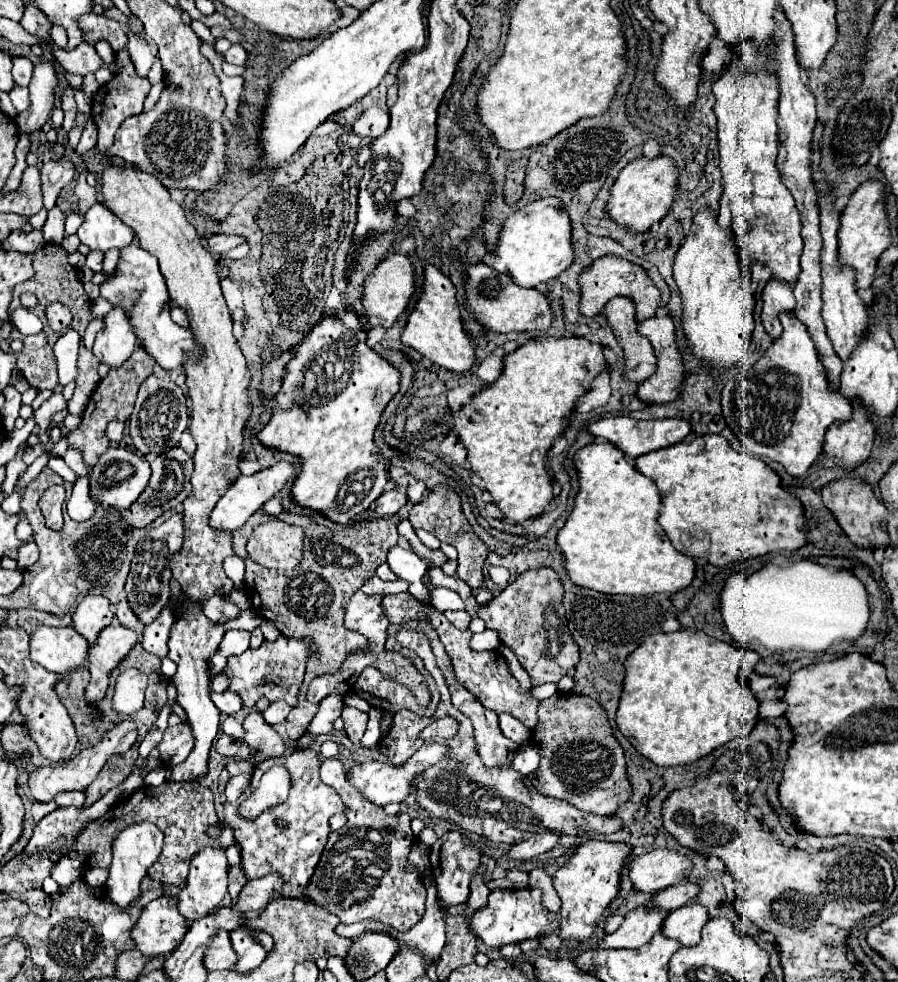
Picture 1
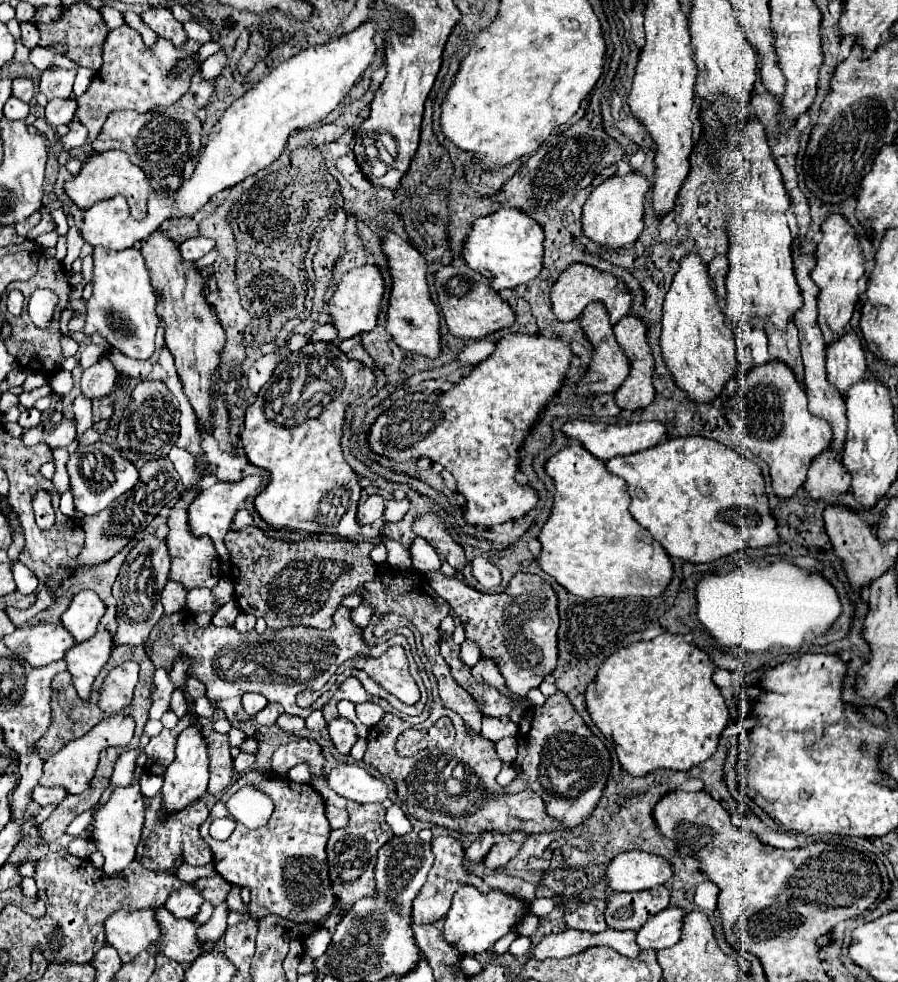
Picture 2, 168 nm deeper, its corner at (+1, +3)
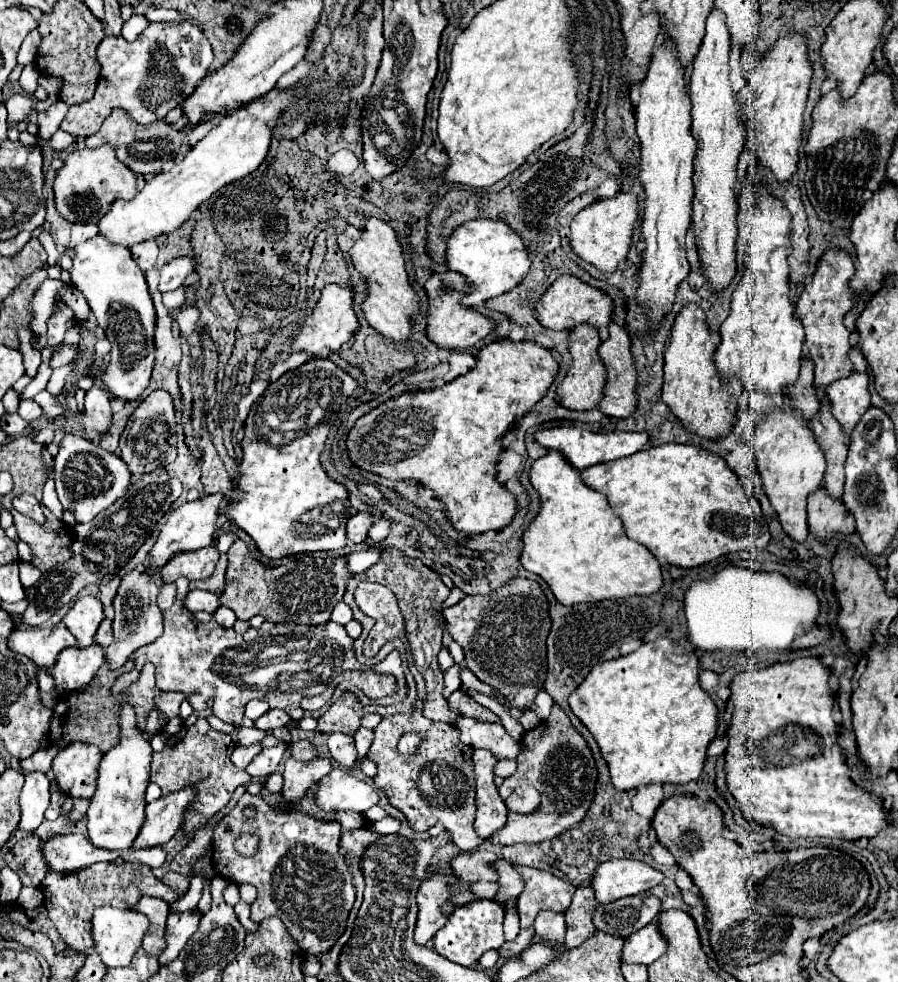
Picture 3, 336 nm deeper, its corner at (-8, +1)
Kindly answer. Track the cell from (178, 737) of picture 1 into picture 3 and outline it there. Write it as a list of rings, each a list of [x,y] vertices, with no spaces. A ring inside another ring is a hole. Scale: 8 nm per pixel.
[[[199,716],[193,726],[183,726],[179,734],[175,734],[173,738],[169,738],[167,746],[161,752],[153,754],[151,780],[161,786],[163,794],[179,790],[179,788],[183,788],[189,782],[193,782],[197,786],[197,790],[199,790],[199,798],[189,808],[185,824],[183,824],[185,830],[187,830],[187,834],[191,834],[207,818],[211,818],[213,814],[217,814],[219,810],[223,810],[227,806],[227,802],[231,800],[233,792],[239,786],[251,782],[251,776],[243,768],[237,768],[231,762],[233,748],[235,748],[235,744],[233,744],[233,740],[231,740],[229,734],[213,730],[209,726],[209,722],[203,716]]]

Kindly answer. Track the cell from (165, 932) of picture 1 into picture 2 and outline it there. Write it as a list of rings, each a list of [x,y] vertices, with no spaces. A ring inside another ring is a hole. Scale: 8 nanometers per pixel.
[[[154,908],[142,910],[118,910],[104,920],[106,944],[118,950],[120,960],[126,964],[138,952],[152,946],[160,936],[158,922],[154,920]]]

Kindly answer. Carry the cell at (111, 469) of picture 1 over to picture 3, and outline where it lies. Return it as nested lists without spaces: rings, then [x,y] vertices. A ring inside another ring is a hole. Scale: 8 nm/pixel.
[[[67,434],[61,440],[59,454],[55,456],[55,484],[63,508],[71,510],[77,522],[91,522],[97,514],[127,494],[131,486],[131,472],[117,454],[95,446],[95,442],[87,442],[83,436]]]

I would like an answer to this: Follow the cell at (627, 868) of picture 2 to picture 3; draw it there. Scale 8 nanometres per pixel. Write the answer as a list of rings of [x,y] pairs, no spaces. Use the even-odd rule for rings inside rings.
[[[609,860],[597,866],[593,874],[595,898],[601,904],[635,896],[661,884],[665,874],[641,860]]]

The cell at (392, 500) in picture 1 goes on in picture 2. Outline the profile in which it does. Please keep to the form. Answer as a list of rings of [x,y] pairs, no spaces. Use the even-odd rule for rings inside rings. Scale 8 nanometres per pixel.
[[[368,496],[364,500],[360,500],[358,510],[356,510],[356,520],[358,524],[372,524],[376,520],[380,520],[384,514],[384,498],[382,496]]]

